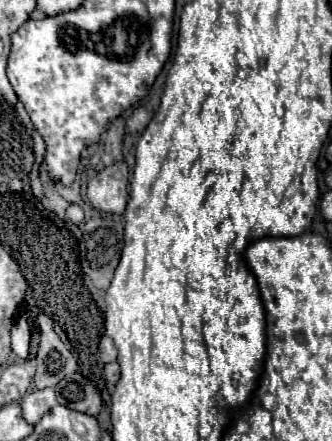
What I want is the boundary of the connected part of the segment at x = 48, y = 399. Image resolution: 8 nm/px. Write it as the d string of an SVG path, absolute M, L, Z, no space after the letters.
M51 387L43 391L33 391L23 397L23 415L31 425L35 425L53 405L57 405L57 397Z

